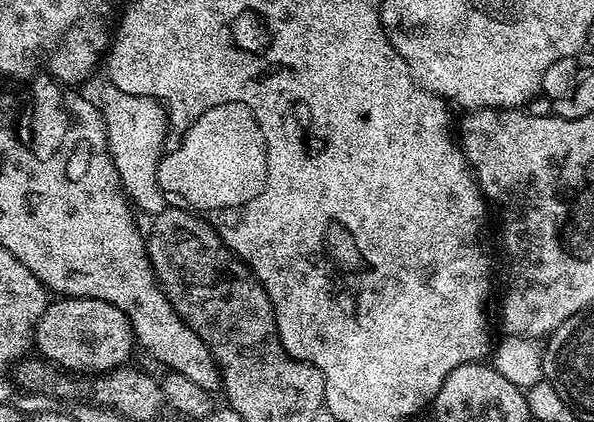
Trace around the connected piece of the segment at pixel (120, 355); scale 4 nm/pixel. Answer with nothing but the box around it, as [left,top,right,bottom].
[32,297,134,373]

